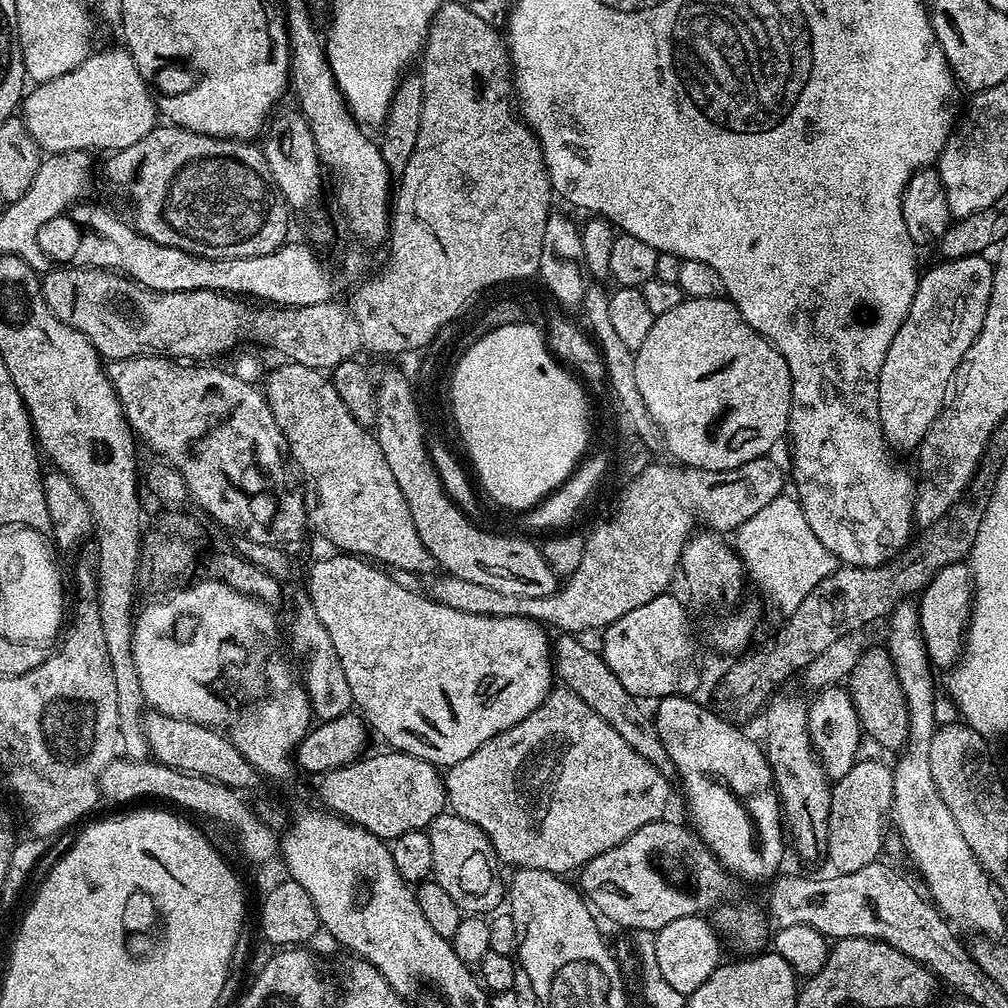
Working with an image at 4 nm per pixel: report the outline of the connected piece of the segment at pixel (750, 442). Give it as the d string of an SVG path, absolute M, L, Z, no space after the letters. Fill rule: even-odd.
M724 296L694 298L693 300L686 298L678 306L674 306L674 310L655 317L650 326L650 334L646 334L646 342L642 342L642 346L635 352L635 357L634 375L638 391L642 394L642 400L645 402L650 418L656 423L663 447L665 449L668 447L673 461L689 468L721 472L737 468L751 460L757 460L759 456L768 456L771 453L771 448L780 439L785 439L790 410L792 409L792 379L790 378L790 370L786 366L786 358L780 356L779 350L765 336L759 336L746 322L746 318L742 318L742 314L736 309L735 304Z

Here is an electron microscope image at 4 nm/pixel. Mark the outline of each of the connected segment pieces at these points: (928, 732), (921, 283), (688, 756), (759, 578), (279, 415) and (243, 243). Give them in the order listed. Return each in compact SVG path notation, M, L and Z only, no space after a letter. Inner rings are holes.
M912 602L897 603L893 607L891 616L887 617L887 624L886 647L896 667L898 682L902 685L902 694L906 698L906 710L908 711L908 740L897 755L901 756L891 765L893 774L891 819L894 824L896 820L896 828L900 831L900 840L904 843L904 848L908 851L913 866L920 871L920 876L924 879L925 884L923 887L932 903L939 908L941 916L961 929L964 927L976 932L972 934L979 934L984 938L1000 938L1004 932L1004 908L1000 905L1001 893L992 879L982 870L978 858L974 858L970 846L966 846L966 838L962 838L962 833L959 832L954 818L950 815L950 809L946 806L946 802L942 802L942 794L938 794L938 786L934 786L934 774L930 774L930 742L938 727L934 716L938 693L936 693L936 680L932 677L934 665L928 658L924 635L920 629L919 607Z
M987 255L963 256L957 260L941 259L939 263L940 264L934 265L925 276L923 273L923 275L919 277L916 285L916 293L914 294L914 302L910 302L910 310L906 314L906 318L902 322L898 334L894 334L894 342L890 342L890 350L886 350L886 362L882 362L882 374L878 374L878 414L882 422L884 436L888 440L888 447L895 450L897 453L908 452L911 448L912 451L919 449L920 443L924 441L925 434L932 429L932 423L936 421L938 414L946 406L946 401L950 396L950 389L953 387L956 379L958 366L962 362L966 350L970 350L970 346L978 338L978 334L982 330L982 322L986 318L986 306L990 302L990 294L992 293L994 264Z
M665 696L655 705L654 721L658 734L661 736L662 742L665 744L666 752L670 754L673 759L674 766L677 767L677 774L679 776L679 787L684 787L684 800L688 803L688 816L691 827L694 829L697 836L704 841L705 848L708 848L716 856L716 859L724 865L725 869L730 870L733 877L741 876L742 879L748 880L753 876L756 880L771 881L773 877L781 871L780 863L784 860L784 844L786 848L786 832L782 827L782 809L780 806L780 798L776 795L776 786L772 782L772 771L768 765L768 757L764 755L764 749L759 743L756 744L743 732L743 727L737 726L733 721L723 717L719 712L713 710L711 707L703 708L702 705L696 701L692 696ZM748 848L752 851L752 872L748 869Z
M786 492L769 505L762 506L753 517L736 528L732 546L743 562L747 575L754 578L761 590L784 614L797 609L814 586L836 572L840 566L837 557L830 554L810 530L799 499Z
M280 362L266 380L267 376L262 391L274 414L274 422L278 422L284 435L287 455L295 467L296 464L300 467L299 475L304 475L312 487L306 492L306 511L311 531L313 528L322 539L329 540L336 547L333 549L341 553L367 558L388 568L419 574L431 573L437 567L437 562L430 550L422 546L418 530L414 530L410 506L406 506L406 498L402 498L402 490L398 490L398 481L386 457L382 455L382 446L378 446L375 435L361 426L350 410L346 410L346 404L342 398L338 398L338 390L334 390L331 379L321 369Z
M157 126L150 130L150 134L146 134L146 138L142 138L142 142L134 142L134 146L126 146L113 151L111 156L112 161L108 164L108 176L132 199L133 218L131 217L131 219L134 221L135 227L162 246L172 246L178 250L206 258L246 258L247 256L270 254L274 250L283 248L289 239L289 206L284 200L284 195L276 189L276 183L272 181L268 163L264 160L263 151L255 143L247 140L223 140L217 136L203 136L197 132L175 126Z

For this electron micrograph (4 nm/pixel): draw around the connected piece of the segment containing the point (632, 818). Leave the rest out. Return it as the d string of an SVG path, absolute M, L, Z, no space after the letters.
M556 686L541 702L538 710L534 710L534 714L530 714L526 718L522 718L522 722L510 726L510 730L502 730L502 734L498 734L482 746L478 746L478 750L474 750L474 754L470 754L470 758L447 769L444 776L444 788L448 792L447 807L456 815L466 818L466 822L474 822L474 826L478 826L478 830L482 830L486 834L486 838L490 838L496 851L497 861L501 865L512 864L511 866L516 868L537 868L557 874L569 874L568 872L575 873L583 868L590 862L590 858L594 858L598 854L618 846L626 838L630 838L634 834L634 830L661 819L667 813L664 811L668 808L670 783L646 758L642 758L641 754L636 753L629 743L614 730L613 726L610 726L604 718L600 718L578 694L565 686Z

